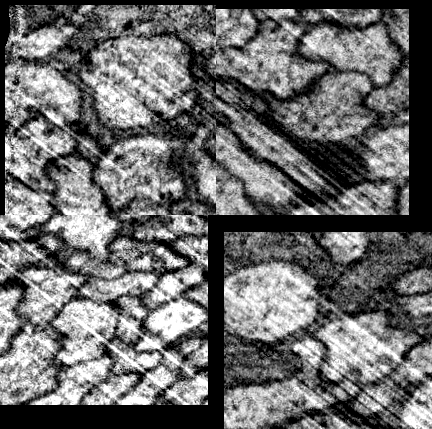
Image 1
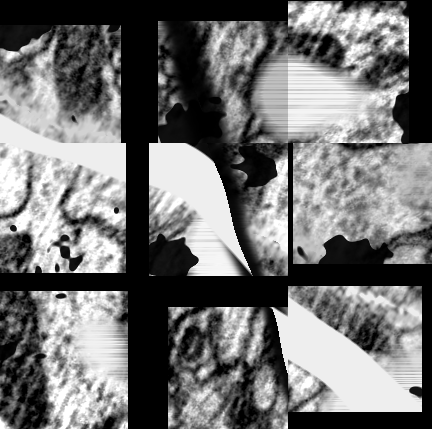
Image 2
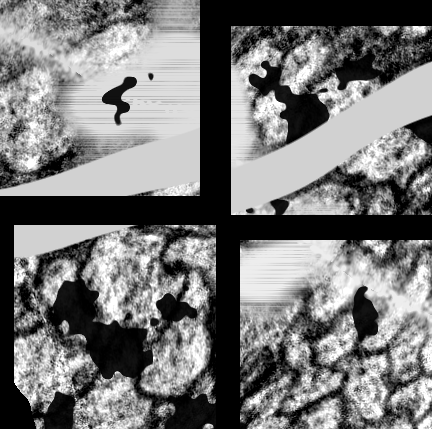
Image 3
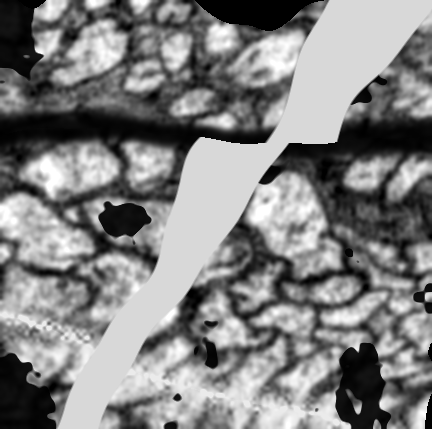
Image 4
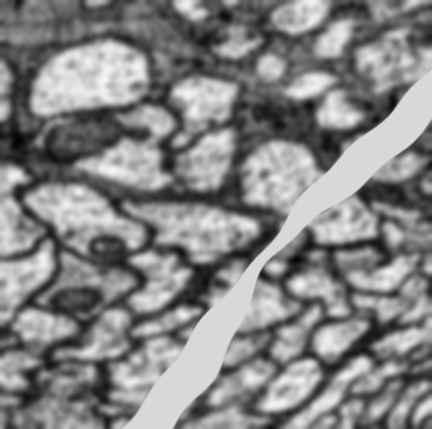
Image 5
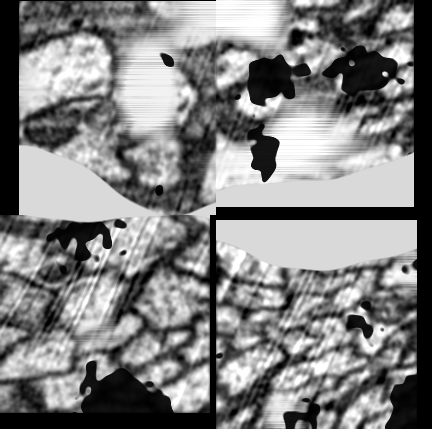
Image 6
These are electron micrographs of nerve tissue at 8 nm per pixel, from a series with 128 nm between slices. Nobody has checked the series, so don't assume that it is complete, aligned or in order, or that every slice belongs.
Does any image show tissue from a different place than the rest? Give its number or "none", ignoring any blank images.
2

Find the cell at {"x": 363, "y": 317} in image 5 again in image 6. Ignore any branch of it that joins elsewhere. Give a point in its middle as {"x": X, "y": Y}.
{"x": 247, "y": 368}

